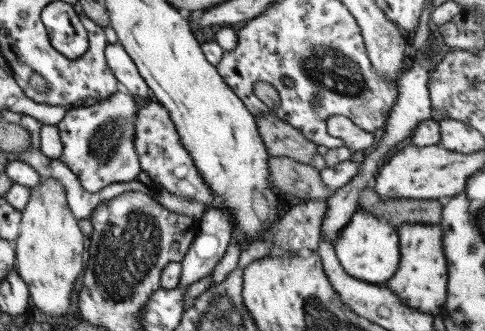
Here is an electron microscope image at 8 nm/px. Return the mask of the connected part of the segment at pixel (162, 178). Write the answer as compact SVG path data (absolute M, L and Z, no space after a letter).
M149 102L136 111L134 126L133 147L137 153L140 171L147 173L149 181L153 182L152 190L165 189L179 197L200 201L206 208L211 207L210 203L215 195L211 194L204 185L189 153L179 143L179 135L175 131L168 112L161 105Z

